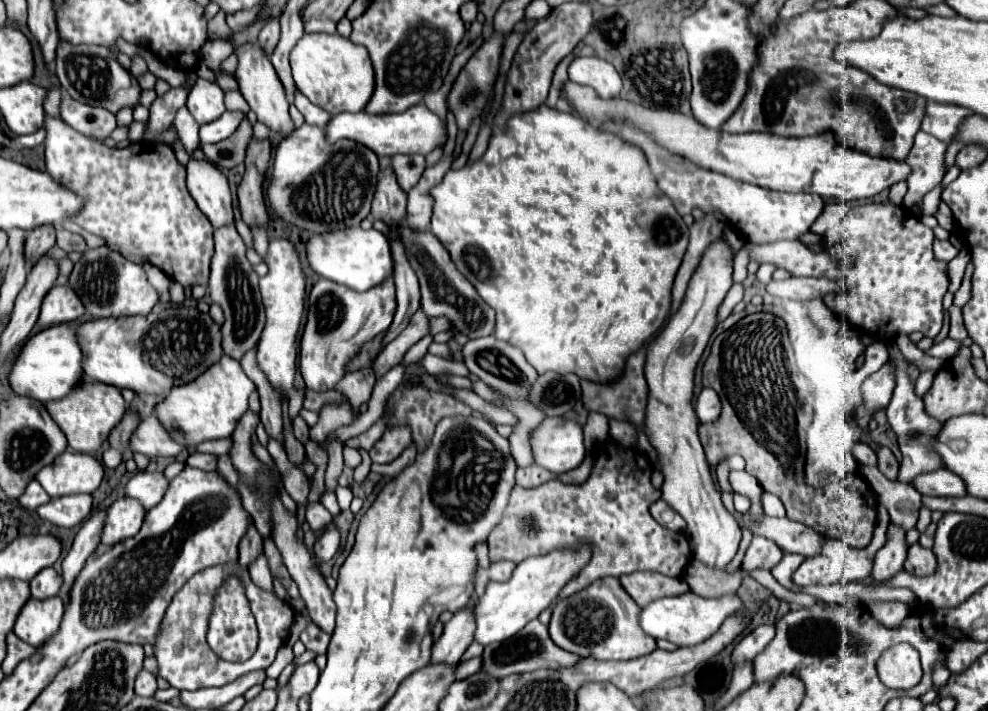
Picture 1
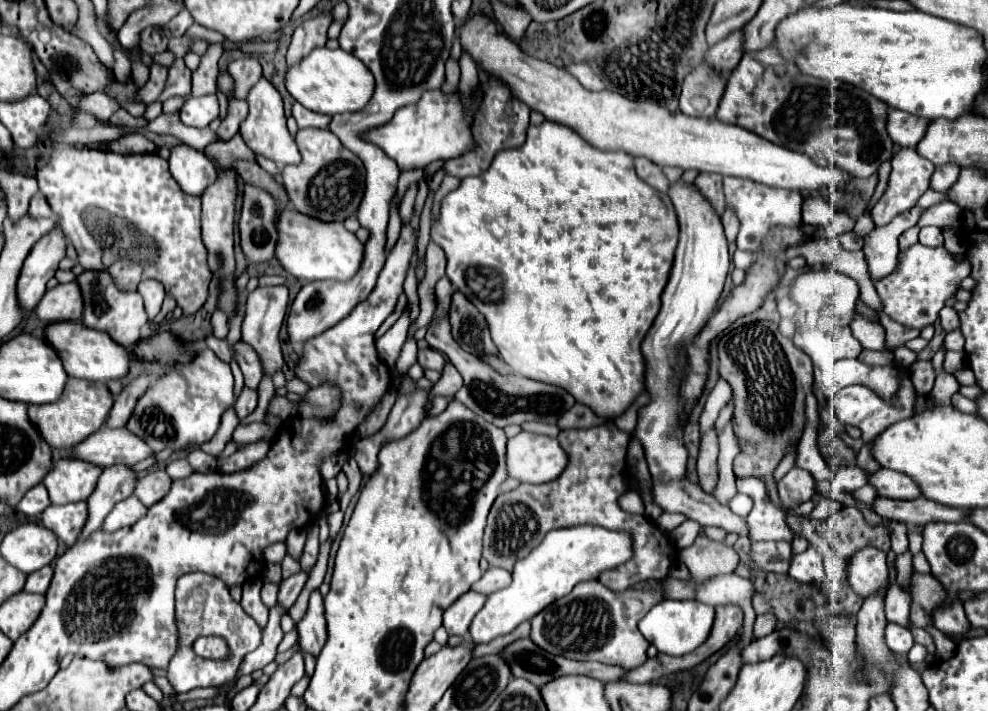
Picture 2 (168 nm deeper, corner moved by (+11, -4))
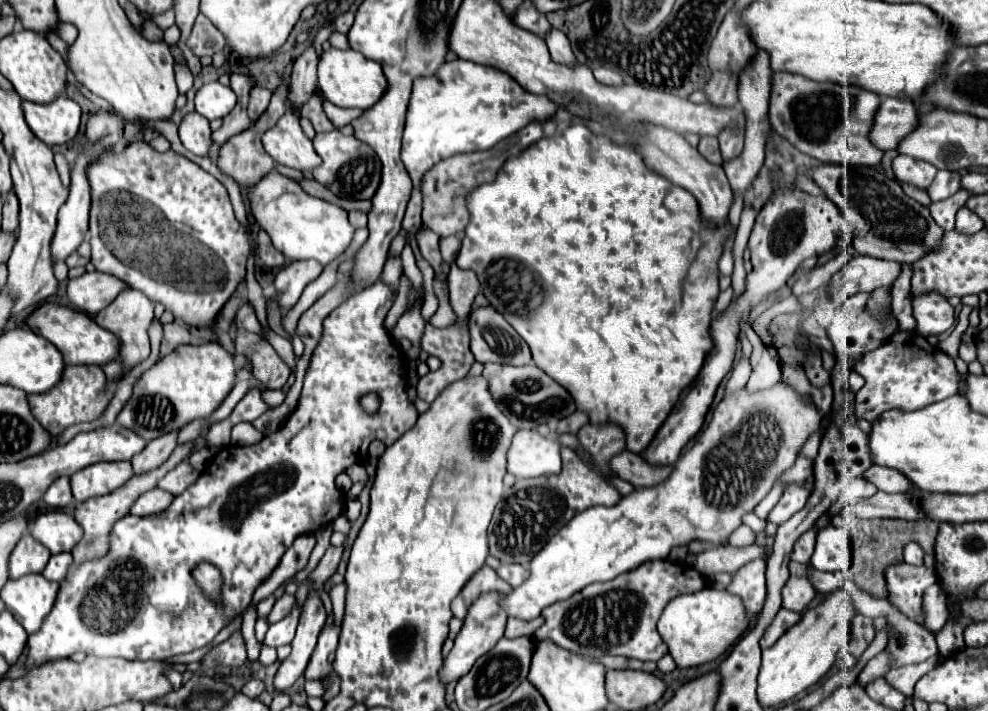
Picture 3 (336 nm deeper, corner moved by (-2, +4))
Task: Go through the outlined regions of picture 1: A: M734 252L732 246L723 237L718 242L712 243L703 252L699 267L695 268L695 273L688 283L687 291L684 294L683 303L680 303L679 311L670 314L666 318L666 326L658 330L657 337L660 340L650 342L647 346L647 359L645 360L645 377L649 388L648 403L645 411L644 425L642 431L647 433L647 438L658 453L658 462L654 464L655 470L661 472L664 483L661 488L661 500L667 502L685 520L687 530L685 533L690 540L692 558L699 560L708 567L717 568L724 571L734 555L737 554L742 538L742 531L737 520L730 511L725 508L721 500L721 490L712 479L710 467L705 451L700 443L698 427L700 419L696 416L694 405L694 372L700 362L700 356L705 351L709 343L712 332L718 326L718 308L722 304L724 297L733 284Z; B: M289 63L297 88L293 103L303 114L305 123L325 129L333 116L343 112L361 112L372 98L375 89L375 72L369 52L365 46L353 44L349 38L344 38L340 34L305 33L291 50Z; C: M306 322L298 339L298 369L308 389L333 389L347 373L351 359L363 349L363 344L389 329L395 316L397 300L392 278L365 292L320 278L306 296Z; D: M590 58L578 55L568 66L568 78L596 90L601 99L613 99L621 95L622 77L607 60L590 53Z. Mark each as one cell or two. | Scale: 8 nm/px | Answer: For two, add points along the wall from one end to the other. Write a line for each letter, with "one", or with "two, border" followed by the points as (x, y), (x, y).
A: one
B: two, border (297, 91), (303, 93), (332, 117)
C: one
D: one

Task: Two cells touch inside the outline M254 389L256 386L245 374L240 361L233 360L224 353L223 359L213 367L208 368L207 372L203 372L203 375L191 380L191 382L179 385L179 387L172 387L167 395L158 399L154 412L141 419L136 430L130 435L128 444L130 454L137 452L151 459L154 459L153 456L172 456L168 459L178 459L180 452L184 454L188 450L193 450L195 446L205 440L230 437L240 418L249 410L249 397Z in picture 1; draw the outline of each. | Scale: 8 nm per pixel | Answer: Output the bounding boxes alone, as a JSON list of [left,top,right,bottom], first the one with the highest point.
[[154,353,256,451],[128,412,186,459]]

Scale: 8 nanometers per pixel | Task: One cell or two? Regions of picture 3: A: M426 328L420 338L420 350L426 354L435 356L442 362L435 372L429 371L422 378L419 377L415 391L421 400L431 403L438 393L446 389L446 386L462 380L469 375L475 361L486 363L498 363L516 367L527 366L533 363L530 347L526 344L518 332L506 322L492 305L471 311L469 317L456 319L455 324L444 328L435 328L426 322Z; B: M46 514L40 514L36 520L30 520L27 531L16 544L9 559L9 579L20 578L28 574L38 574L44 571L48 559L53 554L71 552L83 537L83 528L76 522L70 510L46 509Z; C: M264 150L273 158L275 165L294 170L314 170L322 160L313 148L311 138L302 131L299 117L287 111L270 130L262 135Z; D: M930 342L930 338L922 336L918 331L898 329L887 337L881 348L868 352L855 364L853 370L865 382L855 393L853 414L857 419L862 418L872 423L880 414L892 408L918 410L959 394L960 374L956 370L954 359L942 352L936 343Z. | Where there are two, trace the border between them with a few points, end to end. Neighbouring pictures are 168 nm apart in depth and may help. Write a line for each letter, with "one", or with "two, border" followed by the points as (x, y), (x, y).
A: two, border (469, 317), (469, 348), (475, 360)
B: two, border (28, 532), (40, 542), (52, 554)
C: one
D: one

